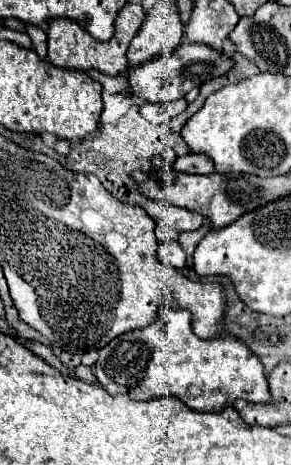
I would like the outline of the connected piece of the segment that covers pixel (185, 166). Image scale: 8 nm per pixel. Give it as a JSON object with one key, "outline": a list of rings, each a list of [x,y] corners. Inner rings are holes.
{"outline":[[[185,154],[181,158],[175,160],[175,170],[177,172],[185,172],[185,174],[211,174],[213,162],[211,158],[207,158],[205,154]]]}

